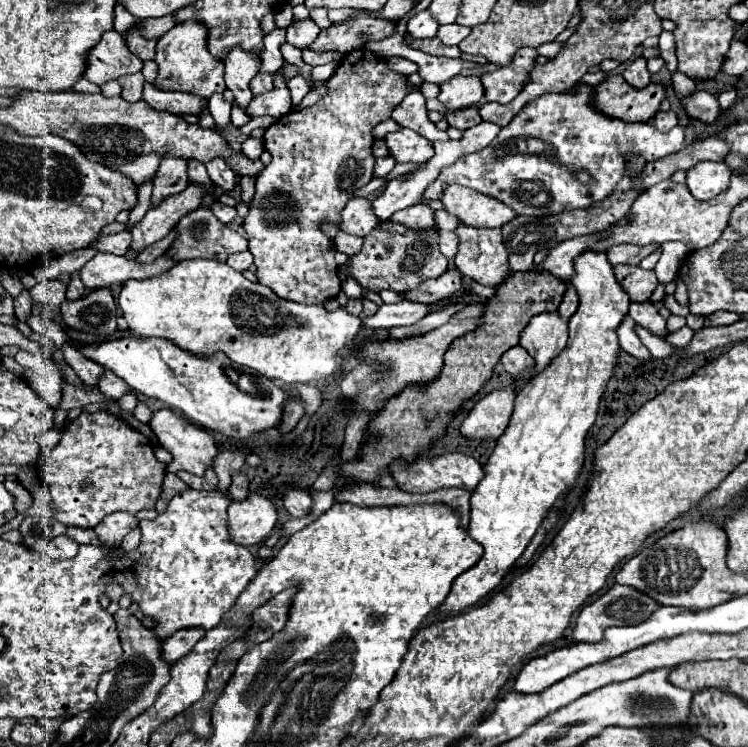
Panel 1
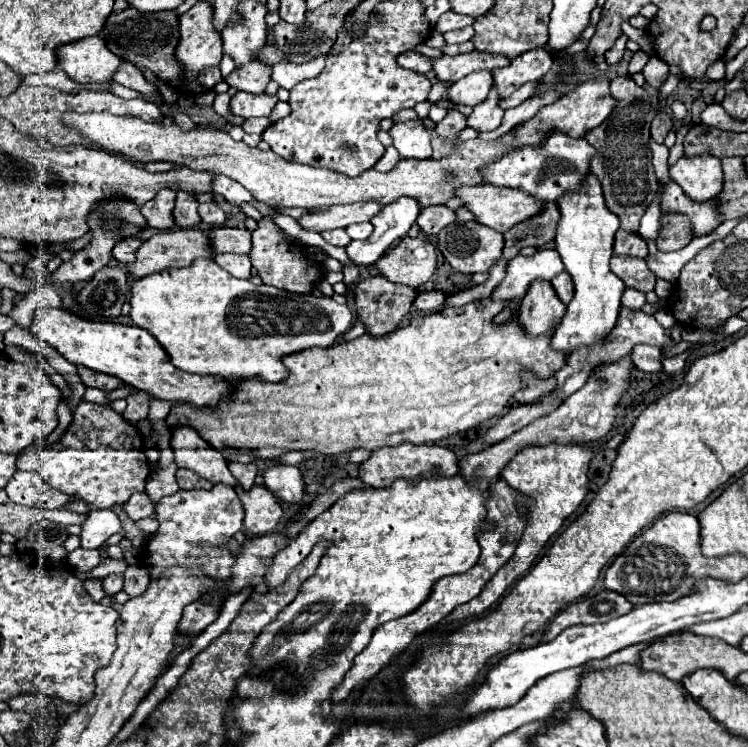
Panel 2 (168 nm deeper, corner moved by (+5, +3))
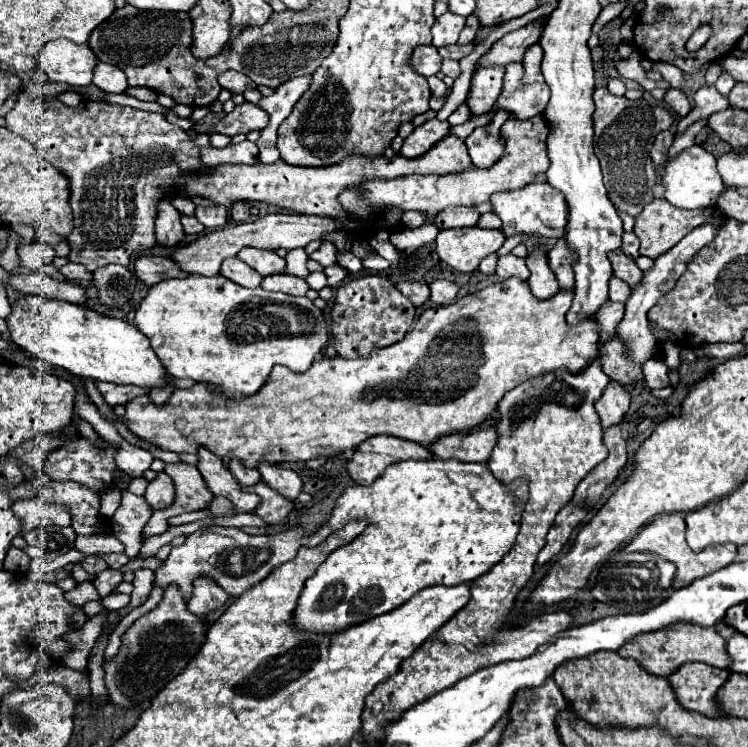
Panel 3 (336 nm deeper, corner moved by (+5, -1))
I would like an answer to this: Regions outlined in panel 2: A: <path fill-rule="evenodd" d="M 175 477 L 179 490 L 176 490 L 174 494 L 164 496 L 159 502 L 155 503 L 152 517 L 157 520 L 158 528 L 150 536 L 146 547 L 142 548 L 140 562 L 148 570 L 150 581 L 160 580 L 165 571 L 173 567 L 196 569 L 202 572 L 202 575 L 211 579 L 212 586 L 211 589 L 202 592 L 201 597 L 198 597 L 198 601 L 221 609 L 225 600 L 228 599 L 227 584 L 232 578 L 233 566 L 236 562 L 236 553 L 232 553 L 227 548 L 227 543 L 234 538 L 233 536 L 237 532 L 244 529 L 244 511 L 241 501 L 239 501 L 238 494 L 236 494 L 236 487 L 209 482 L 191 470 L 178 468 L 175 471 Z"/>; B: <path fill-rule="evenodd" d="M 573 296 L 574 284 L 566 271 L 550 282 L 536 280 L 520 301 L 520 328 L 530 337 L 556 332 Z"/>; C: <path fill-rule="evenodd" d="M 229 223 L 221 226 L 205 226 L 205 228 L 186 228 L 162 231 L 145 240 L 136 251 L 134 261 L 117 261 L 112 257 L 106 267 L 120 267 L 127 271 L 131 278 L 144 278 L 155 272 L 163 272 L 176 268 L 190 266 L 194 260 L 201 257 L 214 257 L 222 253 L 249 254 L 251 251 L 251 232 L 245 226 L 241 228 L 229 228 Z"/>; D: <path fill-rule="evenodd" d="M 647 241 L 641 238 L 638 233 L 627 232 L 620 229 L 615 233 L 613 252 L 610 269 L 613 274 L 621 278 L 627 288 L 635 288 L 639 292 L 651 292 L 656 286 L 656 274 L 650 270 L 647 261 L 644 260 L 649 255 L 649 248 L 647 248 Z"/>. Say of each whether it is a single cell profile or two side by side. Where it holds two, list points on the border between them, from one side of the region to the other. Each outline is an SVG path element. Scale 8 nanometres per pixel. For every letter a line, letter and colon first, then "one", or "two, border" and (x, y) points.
A: two, border (214, 483), (208, 489), (179, 489)
B: two, border (550, 280), (554, 292), (566, 304)
C: two, border (204, 228), (203, 232), (207, 238), (209, 252), (212, 256)
D: two, border (614, 255), (631, 255), (643, 259)

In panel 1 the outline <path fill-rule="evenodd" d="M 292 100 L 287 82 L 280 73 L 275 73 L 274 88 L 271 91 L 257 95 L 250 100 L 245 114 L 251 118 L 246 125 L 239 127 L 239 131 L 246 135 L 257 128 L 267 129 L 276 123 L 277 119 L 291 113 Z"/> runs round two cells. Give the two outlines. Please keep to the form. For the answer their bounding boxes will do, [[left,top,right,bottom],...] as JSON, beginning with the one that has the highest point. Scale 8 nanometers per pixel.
[[245,73,292,119],[239,115,276,135]]

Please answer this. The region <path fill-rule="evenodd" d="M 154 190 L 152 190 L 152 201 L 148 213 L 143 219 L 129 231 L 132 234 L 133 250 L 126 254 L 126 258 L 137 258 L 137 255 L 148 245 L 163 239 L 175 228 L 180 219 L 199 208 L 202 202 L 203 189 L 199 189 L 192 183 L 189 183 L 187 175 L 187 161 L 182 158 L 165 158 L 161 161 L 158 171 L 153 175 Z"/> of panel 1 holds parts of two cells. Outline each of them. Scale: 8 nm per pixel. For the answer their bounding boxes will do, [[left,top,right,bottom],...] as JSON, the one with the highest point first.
[[150,158,188,208],[125,183,203,258]]

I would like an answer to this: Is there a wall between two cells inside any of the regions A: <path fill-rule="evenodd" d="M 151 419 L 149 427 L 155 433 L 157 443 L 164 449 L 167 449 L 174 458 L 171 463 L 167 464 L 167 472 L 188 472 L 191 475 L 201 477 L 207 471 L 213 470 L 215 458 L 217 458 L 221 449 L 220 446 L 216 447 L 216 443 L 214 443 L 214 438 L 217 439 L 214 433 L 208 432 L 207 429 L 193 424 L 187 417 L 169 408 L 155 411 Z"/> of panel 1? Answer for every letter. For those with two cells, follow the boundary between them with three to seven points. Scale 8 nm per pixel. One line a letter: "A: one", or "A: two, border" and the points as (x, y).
A: one

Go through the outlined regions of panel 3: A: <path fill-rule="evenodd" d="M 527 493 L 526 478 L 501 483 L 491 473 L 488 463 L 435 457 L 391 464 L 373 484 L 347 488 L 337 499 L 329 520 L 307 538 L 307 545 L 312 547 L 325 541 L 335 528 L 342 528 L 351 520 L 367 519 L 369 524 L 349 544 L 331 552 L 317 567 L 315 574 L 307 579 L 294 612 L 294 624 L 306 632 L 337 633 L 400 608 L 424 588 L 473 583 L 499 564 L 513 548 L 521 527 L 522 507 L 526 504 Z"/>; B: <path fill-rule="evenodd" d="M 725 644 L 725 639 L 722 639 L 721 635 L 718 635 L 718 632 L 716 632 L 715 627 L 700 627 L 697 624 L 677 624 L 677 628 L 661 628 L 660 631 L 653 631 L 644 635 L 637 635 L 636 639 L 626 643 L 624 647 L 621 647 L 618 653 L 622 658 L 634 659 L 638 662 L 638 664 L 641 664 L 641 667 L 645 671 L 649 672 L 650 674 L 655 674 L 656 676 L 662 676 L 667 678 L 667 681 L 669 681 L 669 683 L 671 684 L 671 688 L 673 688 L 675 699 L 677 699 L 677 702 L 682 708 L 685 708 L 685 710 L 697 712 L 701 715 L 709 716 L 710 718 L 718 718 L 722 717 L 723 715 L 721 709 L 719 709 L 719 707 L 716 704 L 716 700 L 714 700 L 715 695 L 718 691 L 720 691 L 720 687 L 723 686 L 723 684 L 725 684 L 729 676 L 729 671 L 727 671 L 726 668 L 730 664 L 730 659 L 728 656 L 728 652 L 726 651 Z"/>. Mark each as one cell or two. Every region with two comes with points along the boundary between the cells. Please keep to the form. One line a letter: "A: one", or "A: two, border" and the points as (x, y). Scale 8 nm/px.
A: one
B: two, border (725, 669), (709, 665), (703, 661), (689, 661), (679, 665), (666, 677)

